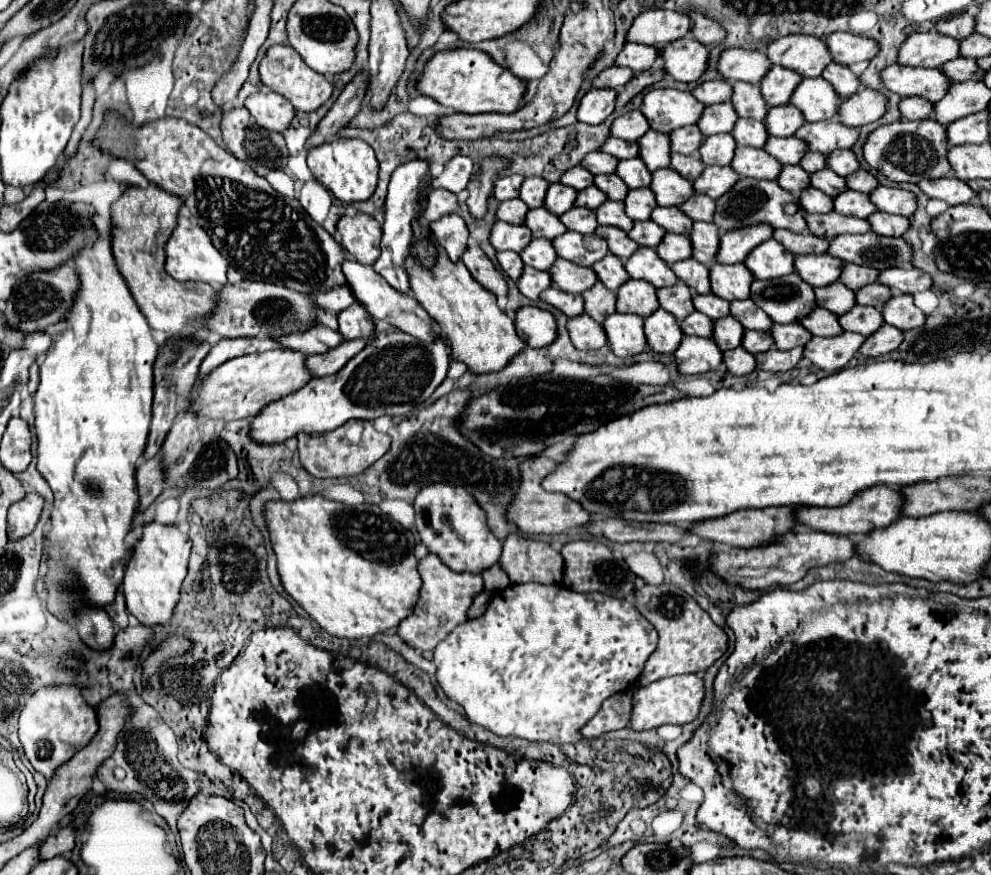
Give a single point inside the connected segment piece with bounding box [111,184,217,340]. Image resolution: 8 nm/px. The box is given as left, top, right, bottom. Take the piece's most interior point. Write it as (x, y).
(144, 218)

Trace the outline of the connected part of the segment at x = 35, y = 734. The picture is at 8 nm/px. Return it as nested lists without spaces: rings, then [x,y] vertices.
[[[75,684],[45,686],[43,690],[37,690],[19,714],[19,738],[25,748],[25,756],[29,758],[31,766],[45,778],[51,778],[61,764],[65,764],[73,754],[87,746],[97,730],[97,710],[85,702],[81,688]]]

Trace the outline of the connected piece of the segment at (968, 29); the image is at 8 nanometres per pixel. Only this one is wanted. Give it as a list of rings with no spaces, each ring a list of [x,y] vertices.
[[[963,12],[963,14],[935,22],[935,30],[939,34],[945,34],[945,36],[951,36],[951,38],[957,38],[957,40],[967,38],[973,32],[973,26],[975,26],[975,20],[969,12]]]

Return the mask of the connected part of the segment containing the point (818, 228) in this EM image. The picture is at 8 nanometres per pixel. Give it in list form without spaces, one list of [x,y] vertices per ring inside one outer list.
[[[827,212],[827,214],[805,214],[805,222],[811,234],[823,236],[823,238],[835,238],[839,234],[865,234],[871,230],[867,220],[861,218],[851,218],[843,216],[837,212]]]

